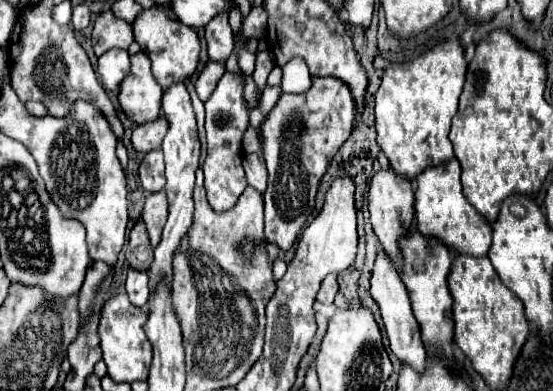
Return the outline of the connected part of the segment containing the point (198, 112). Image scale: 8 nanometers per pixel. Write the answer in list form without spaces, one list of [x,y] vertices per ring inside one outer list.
[[[186,80],[184,82],[184,84],[186,85],[187,90],[190,94],[196,121],[197,121],[198,136],[199,136],[200,142],[201,142],[201,152],[200,152],[200,158],[199,158],[199,164],[201,167],[203,165],[204,159],[206,159],[206,155],[207,155],[206,132],[205,132],[205,128],[204,128],[205,107],[204,107],[204,103],[202,101],[200,101],[191,80]]]

